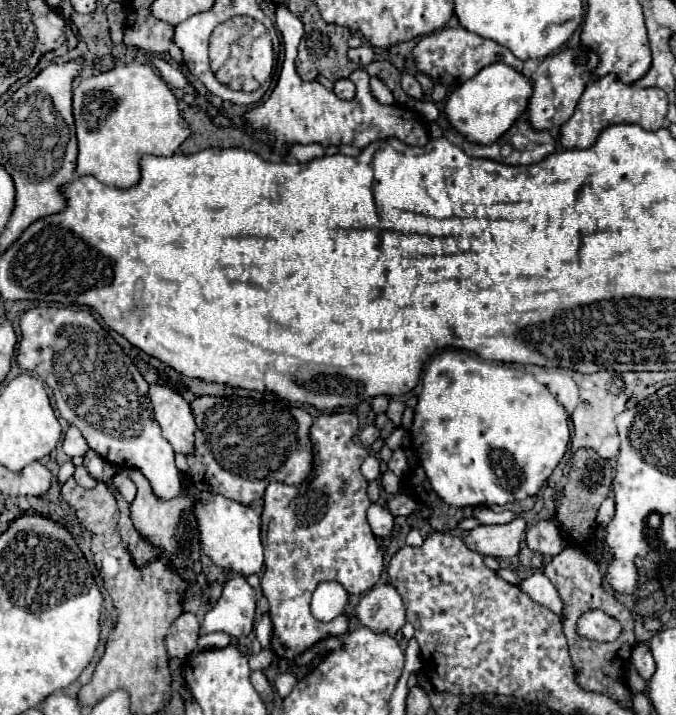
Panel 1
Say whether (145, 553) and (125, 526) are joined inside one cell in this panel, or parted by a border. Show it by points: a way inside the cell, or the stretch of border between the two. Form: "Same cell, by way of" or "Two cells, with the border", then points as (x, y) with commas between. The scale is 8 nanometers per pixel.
Same cell, by way of (136, 551)

